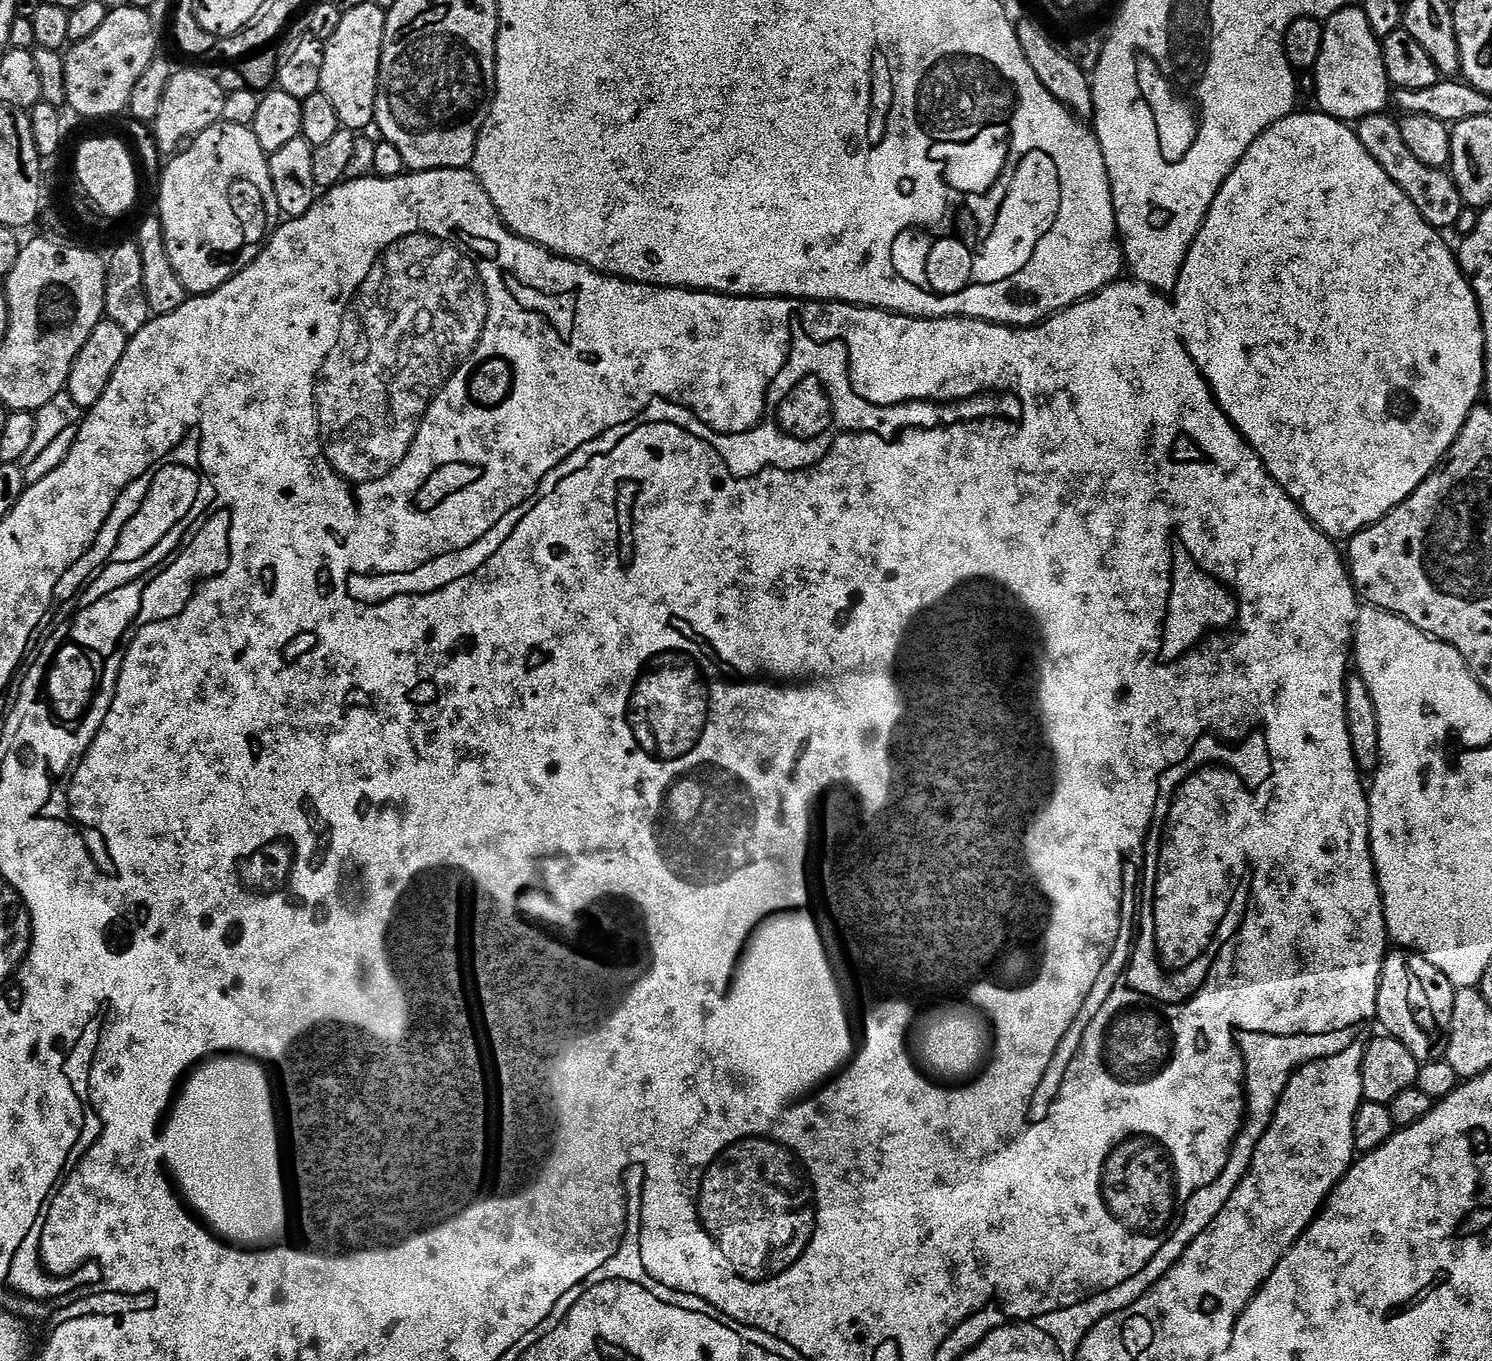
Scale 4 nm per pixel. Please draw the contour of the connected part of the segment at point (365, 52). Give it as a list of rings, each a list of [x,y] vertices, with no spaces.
[[[366,2],[362,6],[354,6],[354,10],[343,13],[338,28],[330,34],[324,44],[324,57],[322,58],[322,78],[320,91],[330,98],[330,106],[338,114],[341,125],[345,129],[352,129],[356,134],[363,133],[375,118],[376,96],[378,100],[378,85],[380,82],[380,59],[384,45],[384,31],[386,30],[386,12],[374,2]]]

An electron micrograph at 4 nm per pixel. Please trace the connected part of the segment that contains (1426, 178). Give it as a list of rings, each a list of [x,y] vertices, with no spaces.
[[[1388,114],[1362,117],[1354,131],[1370,158],[1374,158],[1374,162],[1378,162],[1382,170],[1386,170],[1386,174],[1402,190],[1402,194],[1406,194],[1406,198],[1414,202],[1418,214],[1422,214],[1431,228],[1445,230],[1444,228],[1452,228],[1459,222],[1460,211],[1465,211],[1466,205],[1460,197],[1460,191],[1456,189],[1456,183],[1447,171],[1426,166],[1418,162],[1414,154],[1410,154],[1406,142],[1402,142],[1400,126],[1395,119],[1392,121]]]

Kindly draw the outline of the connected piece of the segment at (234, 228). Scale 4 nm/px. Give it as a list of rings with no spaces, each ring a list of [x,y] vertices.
[[[221,123],[201,132],[184,150],[164,168],[158,219],[185,293],[203,294],[221,288],[260,253],[268,220],[252,212],[273,203],[274,186],[268,156],[251,127]]]

